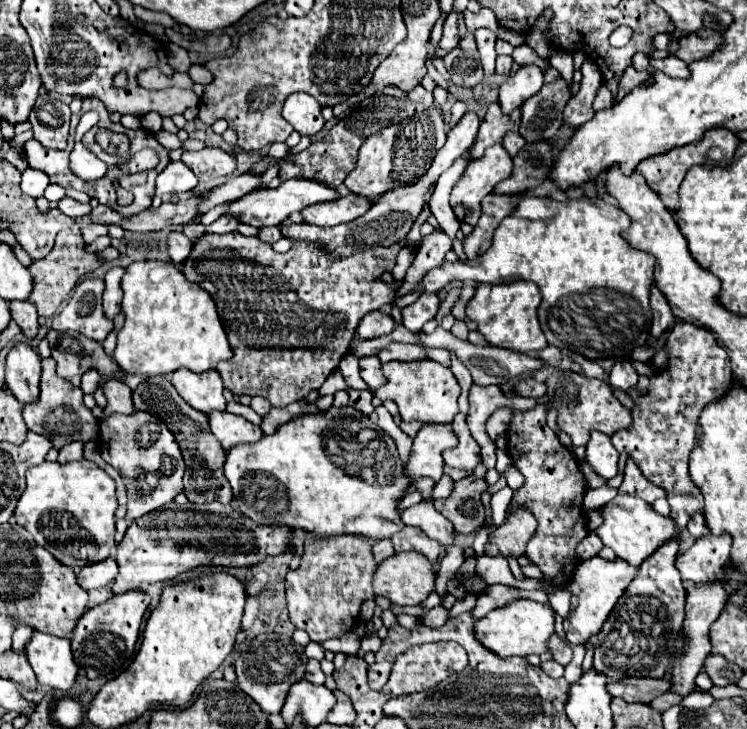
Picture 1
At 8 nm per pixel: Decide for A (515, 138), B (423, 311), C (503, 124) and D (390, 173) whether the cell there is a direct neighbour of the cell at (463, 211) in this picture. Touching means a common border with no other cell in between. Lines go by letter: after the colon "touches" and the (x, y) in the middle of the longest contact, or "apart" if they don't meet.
A: touches (506, 150)
B: apart
C: touches (485, 150)
D: apart

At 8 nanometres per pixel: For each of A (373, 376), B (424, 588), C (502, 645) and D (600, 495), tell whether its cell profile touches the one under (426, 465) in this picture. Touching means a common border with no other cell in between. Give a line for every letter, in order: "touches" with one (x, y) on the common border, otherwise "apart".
A: apart
B: apart
C: apart
D: apart

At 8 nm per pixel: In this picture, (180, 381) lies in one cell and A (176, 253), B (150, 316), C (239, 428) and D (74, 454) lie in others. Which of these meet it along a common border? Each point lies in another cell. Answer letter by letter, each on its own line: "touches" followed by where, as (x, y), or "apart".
A: apart
B: touches (191, 370)
C: touches (217, 410)
D: apart

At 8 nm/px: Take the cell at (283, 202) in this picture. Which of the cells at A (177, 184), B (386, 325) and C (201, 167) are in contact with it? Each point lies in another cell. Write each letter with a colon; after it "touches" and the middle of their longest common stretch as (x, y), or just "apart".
A: apart
B: apart
C: apart

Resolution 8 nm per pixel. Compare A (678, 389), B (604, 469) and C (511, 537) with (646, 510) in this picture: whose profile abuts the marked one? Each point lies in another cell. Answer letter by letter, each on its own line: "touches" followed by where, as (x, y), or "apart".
A: touches (674, 524)
B: apart
C: apart

